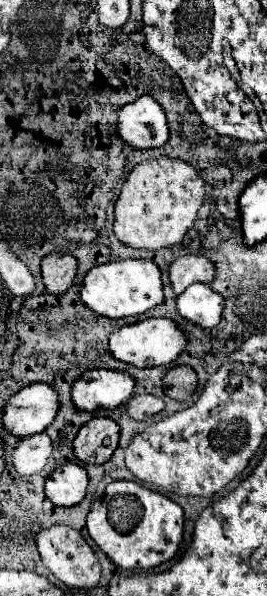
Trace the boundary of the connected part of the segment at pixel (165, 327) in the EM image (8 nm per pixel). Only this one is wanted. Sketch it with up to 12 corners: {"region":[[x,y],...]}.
{"region":[[143,319],[109,335],[113,359],[169,365],[187,337],[171,319]]}

